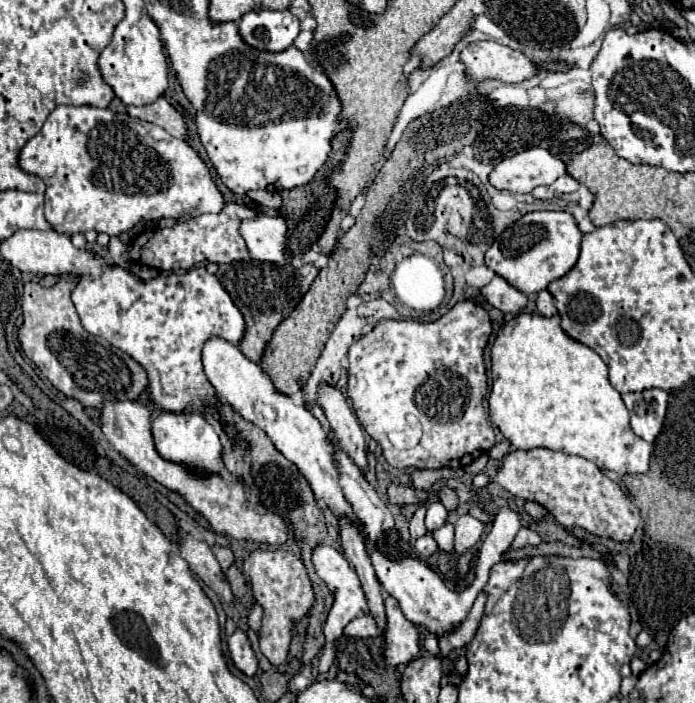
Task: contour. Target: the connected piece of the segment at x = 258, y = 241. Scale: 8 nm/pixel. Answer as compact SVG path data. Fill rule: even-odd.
M259 214L241 224L241 236L247 242L251 258L273 264L291 264L287 250L287 224L283 218L269 218Z

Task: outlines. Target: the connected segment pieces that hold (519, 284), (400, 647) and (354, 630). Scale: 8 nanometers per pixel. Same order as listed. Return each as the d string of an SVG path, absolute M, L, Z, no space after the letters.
M529 212L493 242L485 254L485 264L519 292L537 294L575 266L581 238L583 234L569 212Z
M393 596L385 598L385 628L383 628L383 656L389 666L401 666L419 656L419 628L411 624Z
M363 616L363 618L357 618L357 620L349 622L347 628L345 628L345 634L352 638L366 639L379 636L381 632L373 616Z

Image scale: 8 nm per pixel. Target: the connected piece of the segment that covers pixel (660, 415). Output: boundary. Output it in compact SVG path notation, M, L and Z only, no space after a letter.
M649 388L643 392L629 392L623 402L631 414L631 428L637 436L653 442L661 432L667 412L667 392L661 388Z

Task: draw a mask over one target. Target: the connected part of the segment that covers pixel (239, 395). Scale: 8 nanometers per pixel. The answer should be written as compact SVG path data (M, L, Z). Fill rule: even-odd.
M209 338L203 346L203 366L207 380L215 386L219 398L229 402L241 418L261 428L275 448L293 462L299 472L309 480L315 498L321 498L327 502L331 512L335 516L347 514L353 522L357 518L353 516L353 510L349 508L349 502L345 500L339 484L337 484L337 470L333 464L333 446L327 442L327 434L321 428L319 420L305 408L297 406L291 396L281 394L275 390L271 378L263 372L263 368L249 358L241 354L241 350L221 338Z

